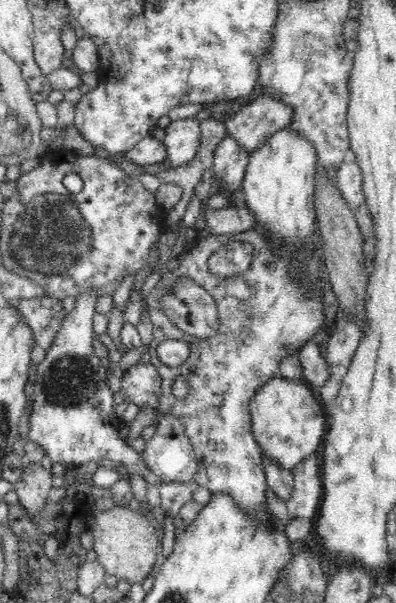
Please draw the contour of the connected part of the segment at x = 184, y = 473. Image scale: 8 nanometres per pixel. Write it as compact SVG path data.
M169 413L162 414L155 423L156 430L152 438L146 441L142 450L142 458L148 469L160 477L162 483L188 483L194 485L198 469L198 460L193 445L185 434L184 424Z

